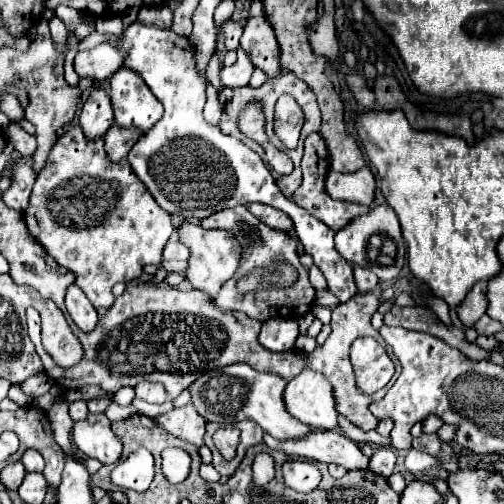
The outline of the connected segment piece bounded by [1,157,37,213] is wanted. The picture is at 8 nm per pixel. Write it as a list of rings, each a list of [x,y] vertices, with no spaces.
[[[21,157],[15,165],[13,165],[13,177],[11,177],[11,187],[2,193],[1,199],[7,207],[25,213],[27,205],[29,205],[29,195],[35,183],[35,171],[31,169],[33,159],[31,157]]]

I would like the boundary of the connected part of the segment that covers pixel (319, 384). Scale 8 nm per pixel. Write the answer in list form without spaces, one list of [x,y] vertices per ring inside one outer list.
[[[303,371],[291,379],[283,391],[287,411],[309,429],[337,429],[333,391],[327,379],[315,371]]]

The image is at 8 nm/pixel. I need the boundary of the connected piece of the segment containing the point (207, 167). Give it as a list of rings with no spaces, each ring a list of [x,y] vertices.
[[[135,21],[115,43],[119,43],[119,47],[127,47],[129,55],[123,67],[139,71],[163,105],[163,117],[159,123],[155,123],[127,155],[135,175],[145,183],[159,207],[183,219],[205,219],[215,211],[253,201],[277,207],[293,219],[297,237],[303,249],[313,255],[315,263],[323,271],[329,291],[333,291],[341,303],[357,295],[353,267],[335,249],[335,231],[331,231],[323,221],[311,217],[293,199],[287,199],[255,151],[203,119],[207,81],[197,71],[191,41],[177,35],[173,29],[147,27]]]

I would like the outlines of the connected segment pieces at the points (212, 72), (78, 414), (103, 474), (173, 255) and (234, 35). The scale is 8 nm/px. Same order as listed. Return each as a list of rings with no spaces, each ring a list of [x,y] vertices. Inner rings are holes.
[[[214,51],[206,68],[206,74],[209,81],[216,88],[218,92],[221,92],[224,88],[219,80],[220,71],[223,65],[219,62],[216,51]]]
[[[73,401],[69,405],[69,413],[73,421],[83,421],[87,417],[87,401]]]
[[[109,465],[101,467],[95,475],[91,475],[91,485],[101,487],[101,489],[105,489],[105,491],[115,491],[115,485],[111,483],[109,473],[111,473],[111,467],[109,467]]]
[[[171,237],[163,249],[163,259],[181,259],[181,261],[187,261],[187,247],[183,243],[179,243],[175,237]]]
[[[229,19],[229,21],[223,25],[221,37],[225,37],[225,41],[227,41],[227,49],[237,49],[237,47],[239,47],[239,39],[241,39],[241,35],[243,35],[243,27],[241,27],[237,21]]]

